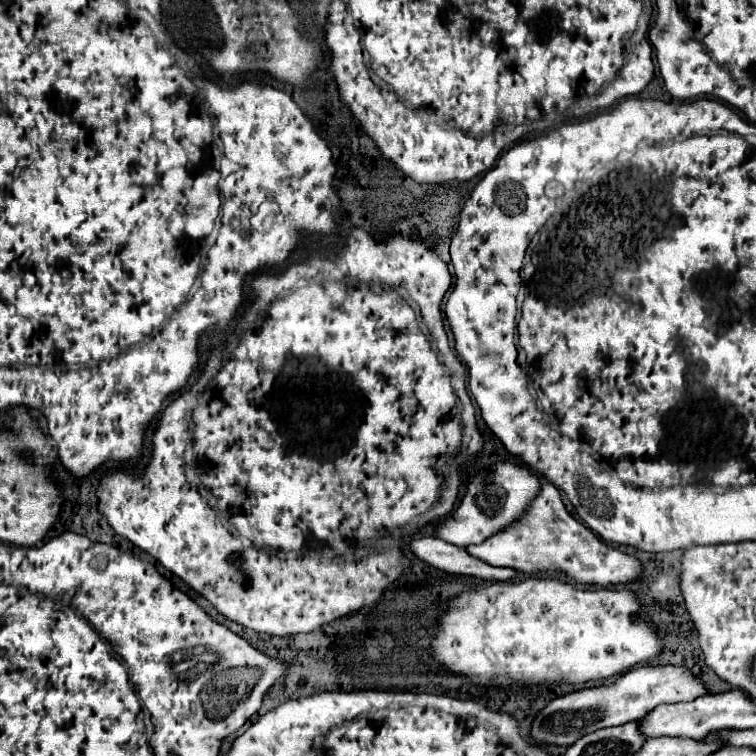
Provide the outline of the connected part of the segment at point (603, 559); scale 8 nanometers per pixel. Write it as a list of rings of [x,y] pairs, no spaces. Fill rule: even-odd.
[[[543,482],[539,494],[529,502],[527,512],[505,526],[497,534],[489,536],[481,544],[471,544],[465,548],[467,554],[485,560],[491,566],[511,568],[517,572],[565,572],[581,584],[595,586],[615,586],[633,582],[641,574],[641,562],[635,556],[627,556],[603,540],[599,540],[589,528],[577,522],[565,508],[559,490]]]

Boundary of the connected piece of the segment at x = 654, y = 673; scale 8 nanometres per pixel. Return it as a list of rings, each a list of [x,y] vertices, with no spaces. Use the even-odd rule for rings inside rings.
[[[641,666],[623,676],[619,676],[609,686],[595,686],[577,690],[565,696],[555,698],[547,704],[531,724],[531,736],[537,744],[553,744],[553,746],[571,746],[581,736],[591,734],[599,728],[619,726],[633,720],[643,718],[647,712],[657,708],[659,704],[671,702],[691,702],[697,696],[703,696],[707,690],[699,678],[695,678],[685,668],[677,666]]]

